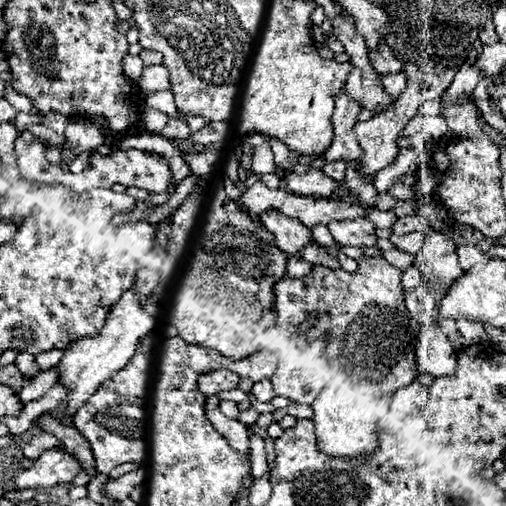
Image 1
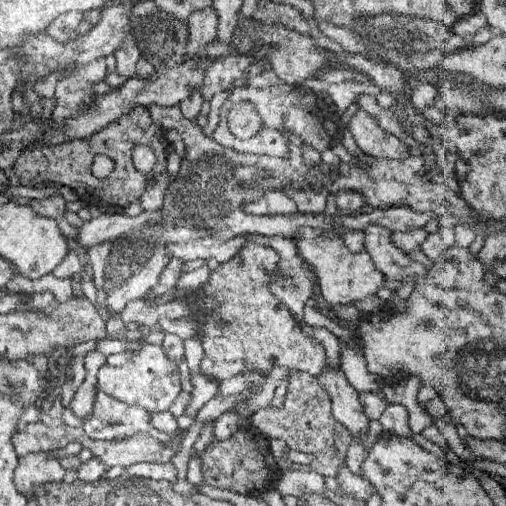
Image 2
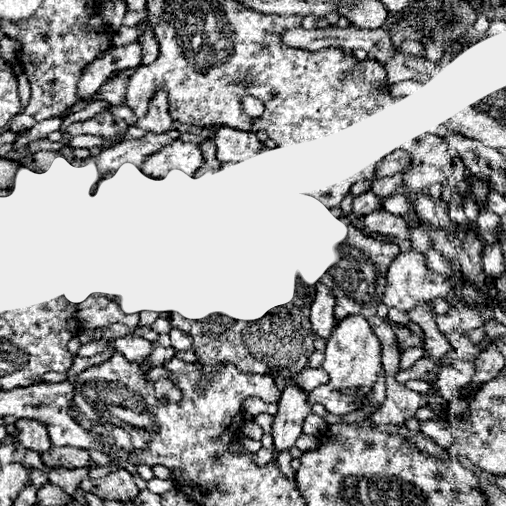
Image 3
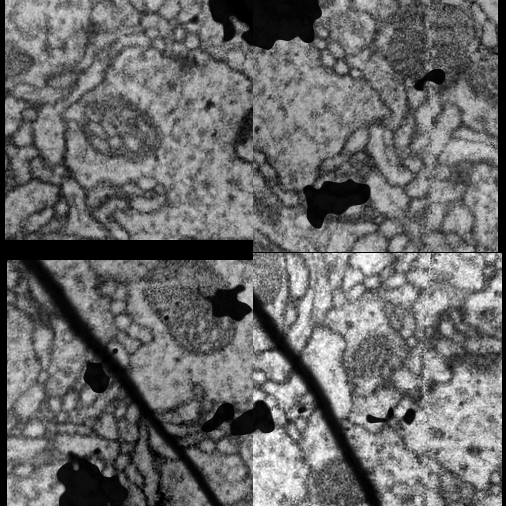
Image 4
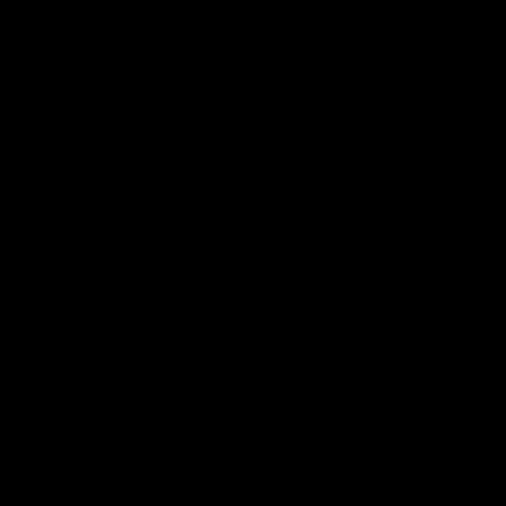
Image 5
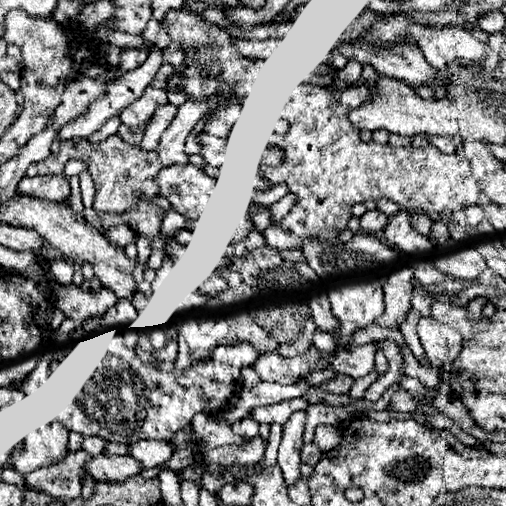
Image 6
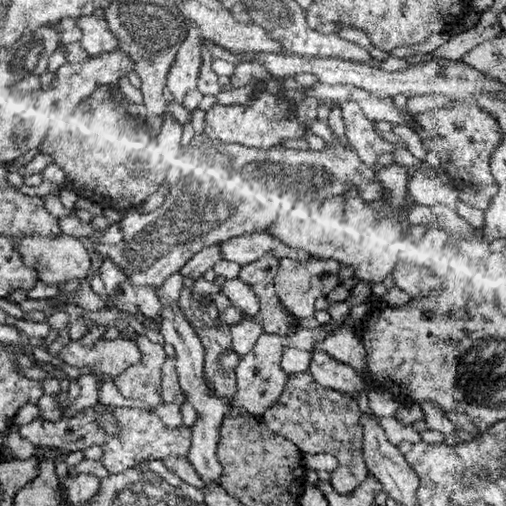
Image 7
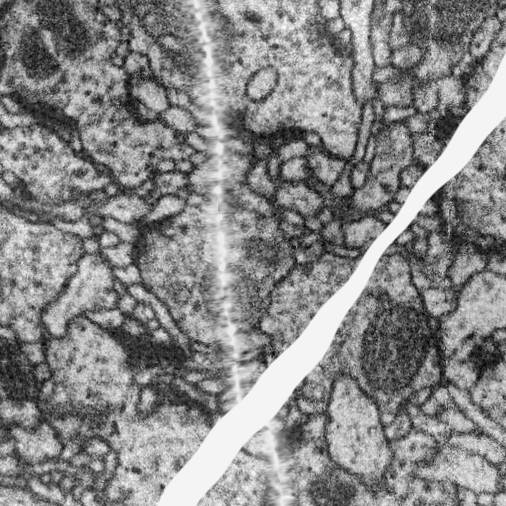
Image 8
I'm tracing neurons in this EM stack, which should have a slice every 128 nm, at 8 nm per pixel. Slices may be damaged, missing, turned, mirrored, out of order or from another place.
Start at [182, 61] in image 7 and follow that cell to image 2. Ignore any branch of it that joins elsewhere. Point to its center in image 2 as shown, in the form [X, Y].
[203, 25]

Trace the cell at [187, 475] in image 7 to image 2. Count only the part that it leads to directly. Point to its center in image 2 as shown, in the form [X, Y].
[153, 471]

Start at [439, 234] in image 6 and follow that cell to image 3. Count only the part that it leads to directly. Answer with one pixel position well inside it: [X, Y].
[421, 238]

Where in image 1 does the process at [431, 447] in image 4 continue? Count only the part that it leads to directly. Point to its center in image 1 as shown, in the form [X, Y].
[493, 402]

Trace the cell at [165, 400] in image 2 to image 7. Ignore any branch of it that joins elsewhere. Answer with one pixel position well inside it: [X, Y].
[142, 384]

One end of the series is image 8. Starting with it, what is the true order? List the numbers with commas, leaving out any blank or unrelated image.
8, 1, 4, 3, 6, 2, 7

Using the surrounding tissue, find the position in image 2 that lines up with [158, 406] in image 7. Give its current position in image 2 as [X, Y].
[149, 403]

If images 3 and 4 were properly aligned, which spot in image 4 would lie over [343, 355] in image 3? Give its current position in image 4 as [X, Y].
[314, 349]

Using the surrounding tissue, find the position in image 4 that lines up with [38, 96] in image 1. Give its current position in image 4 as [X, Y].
[63, 347]

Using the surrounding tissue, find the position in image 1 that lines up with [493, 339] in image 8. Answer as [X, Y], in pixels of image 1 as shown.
[475, 337]

